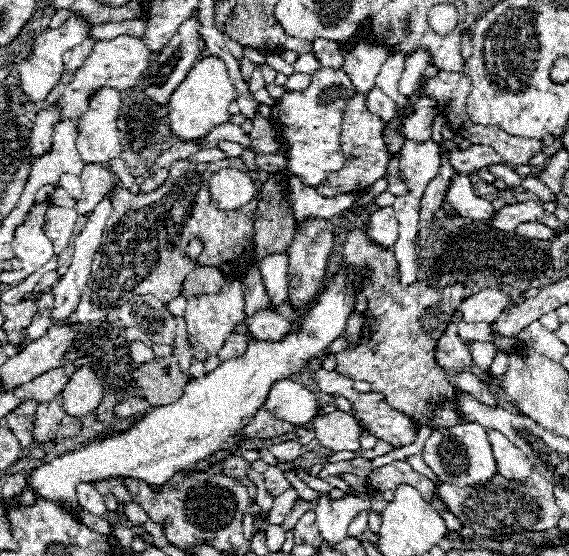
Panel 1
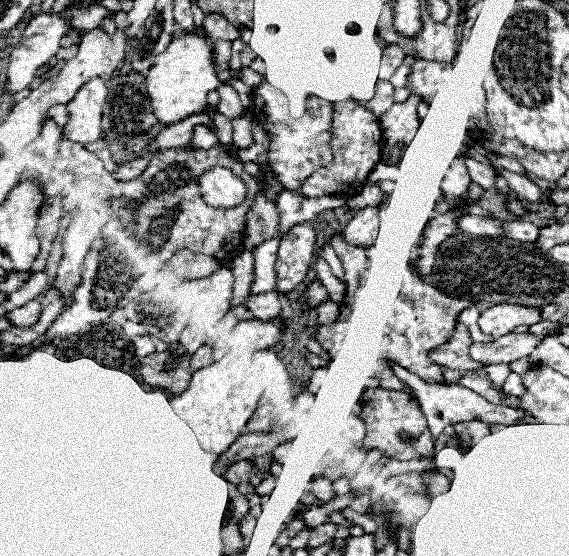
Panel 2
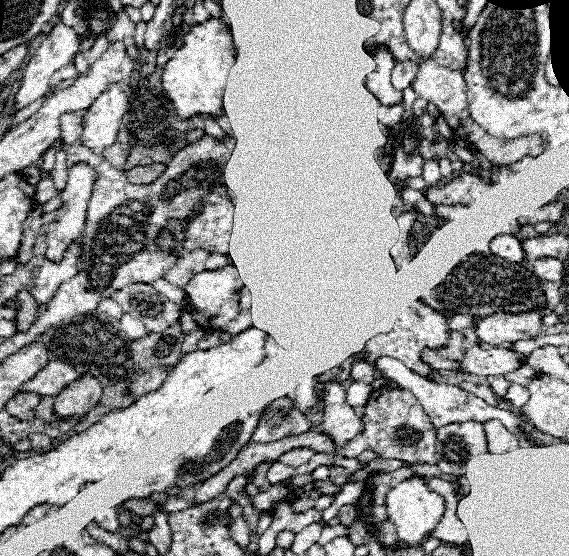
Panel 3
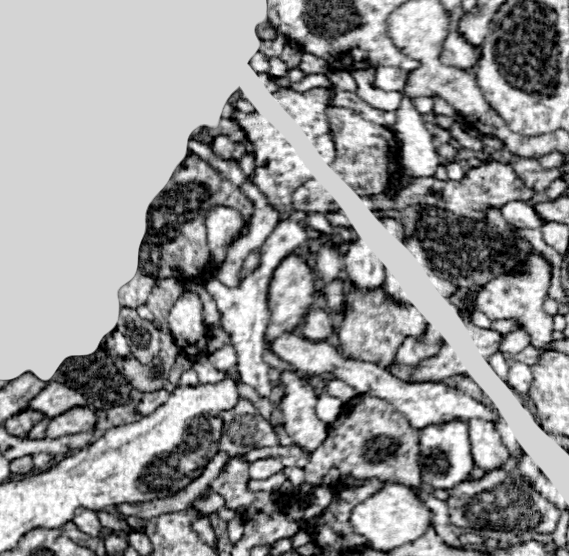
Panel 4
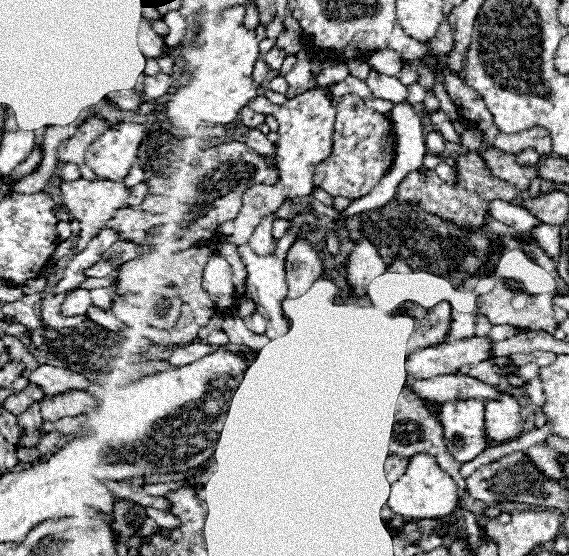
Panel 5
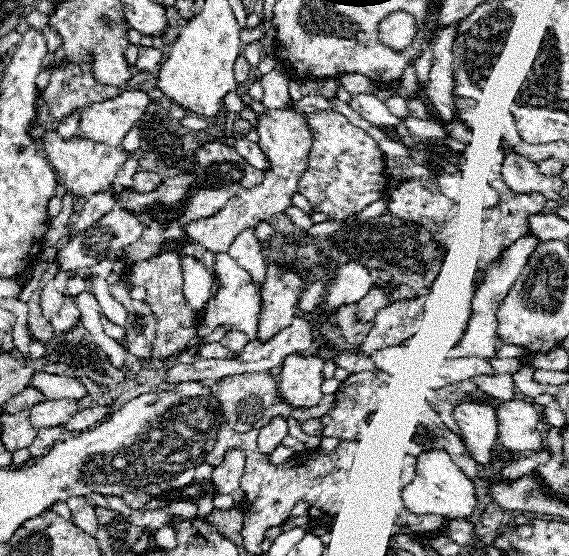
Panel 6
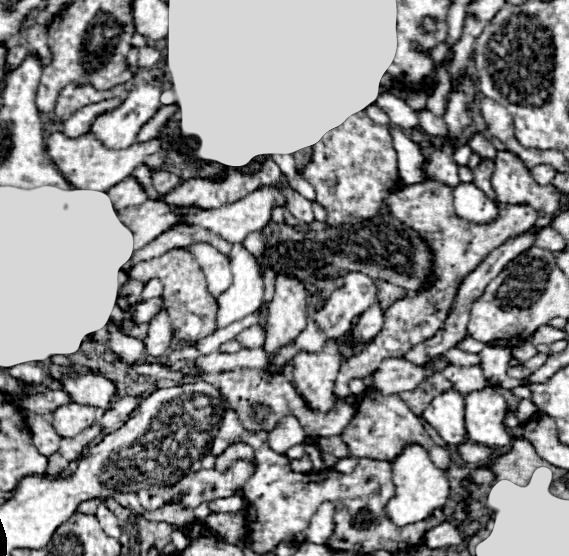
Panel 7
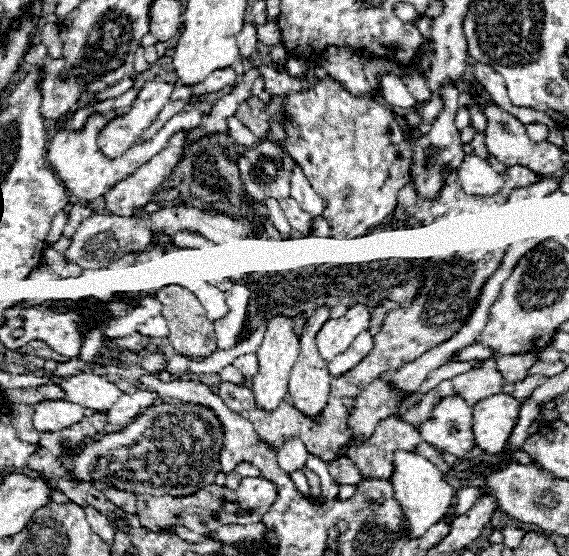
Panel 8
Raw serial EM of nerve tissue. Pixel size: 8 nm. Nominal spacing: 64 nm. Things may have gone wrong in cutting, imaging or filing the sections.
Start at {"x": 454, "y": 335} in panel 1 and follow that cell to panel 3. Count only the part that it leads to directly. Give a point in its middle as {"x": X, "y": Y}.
{"x": 439, "y": 359}

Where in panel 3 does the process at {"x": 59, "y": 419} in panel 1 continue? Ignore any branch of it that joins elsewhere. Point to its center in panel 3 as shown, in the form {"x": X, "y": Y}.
{"x": 44, "y": 411}

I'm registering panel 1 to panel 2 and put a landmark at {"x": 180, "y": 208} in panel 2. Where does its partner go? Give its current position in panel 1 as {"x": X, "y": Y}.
{"x": 194, "y": 213}

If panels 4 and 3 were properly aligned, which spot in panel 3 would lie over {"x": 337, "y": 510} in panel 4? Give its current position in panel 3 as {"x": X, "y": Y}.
{"x": 369, "y": 493}

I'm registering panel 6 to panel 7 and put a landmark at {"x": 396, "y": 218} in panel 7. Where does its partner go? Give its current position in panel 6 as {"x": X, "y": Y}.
{"x": 390, "y": 215}

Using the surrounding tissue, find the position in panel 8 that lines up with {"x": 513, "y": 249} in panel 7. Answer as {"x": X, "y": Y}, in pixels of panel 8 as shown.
{"x": 526, "y": 244}

